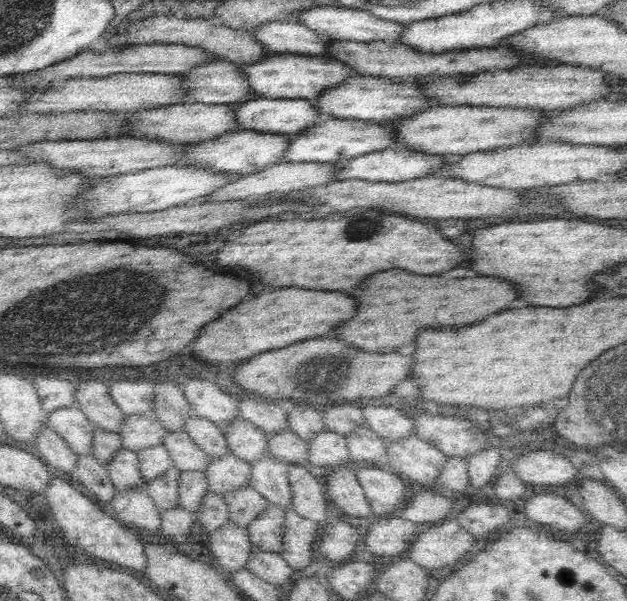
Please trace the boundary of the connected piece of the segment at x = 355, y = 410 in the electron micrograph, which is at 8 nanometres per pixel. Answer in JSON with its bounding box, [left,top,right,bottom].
[322,403,364,437]

